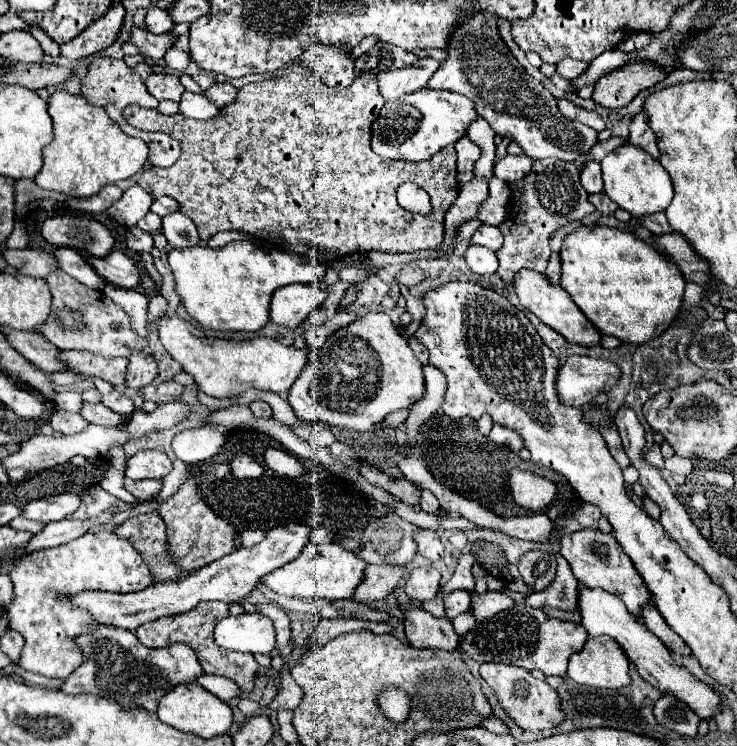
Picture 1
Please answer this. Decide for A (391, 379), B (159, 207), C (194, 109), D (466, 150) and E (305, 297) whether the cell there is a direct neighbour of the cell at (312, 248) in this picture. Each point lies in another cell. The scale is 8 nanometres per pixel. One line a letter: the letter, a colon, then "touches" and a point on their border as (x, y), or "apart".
A: apart
B: touches (172, 199)
C: touches (196, 118)
D: touches (456, 164)
E: apart

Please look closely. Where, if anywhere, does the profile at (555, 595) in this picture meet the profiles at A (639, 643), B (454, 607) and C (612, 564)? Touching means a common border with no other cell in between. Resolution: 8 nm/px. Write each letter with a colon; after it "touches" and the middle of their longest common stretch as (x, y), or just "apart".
A: touches (577, 597)
B: apart
C: touches (569, 566)

